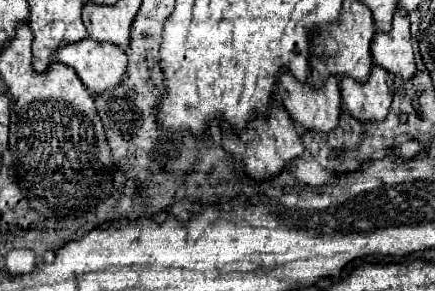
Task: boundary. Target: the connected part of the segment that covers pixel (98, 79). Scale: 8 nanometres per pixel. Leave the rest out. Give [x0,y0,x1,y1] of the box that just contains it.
[57,38,127,94]

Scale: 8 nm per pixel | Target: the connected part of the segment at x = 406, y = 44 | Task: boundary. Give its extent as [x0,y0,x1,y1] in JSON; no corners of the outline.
[371,12,417,80]

